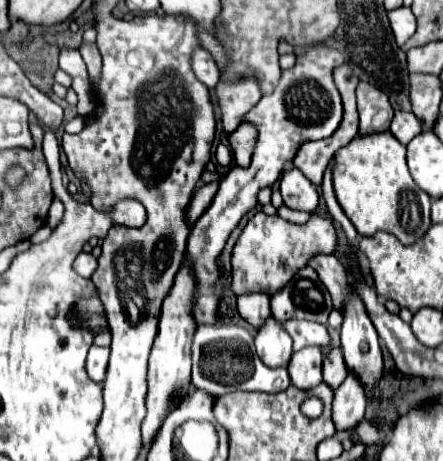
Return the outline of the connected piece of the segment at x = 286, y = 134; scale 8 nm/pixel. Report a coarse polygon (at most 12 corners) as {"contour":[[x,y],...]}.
{"contour":[[312,45],[244,117],[252,165],[234,167],[194,223],[194,315],[218,315],[218,255],[256,193],[298,147],[342,121],[332,71]]}

